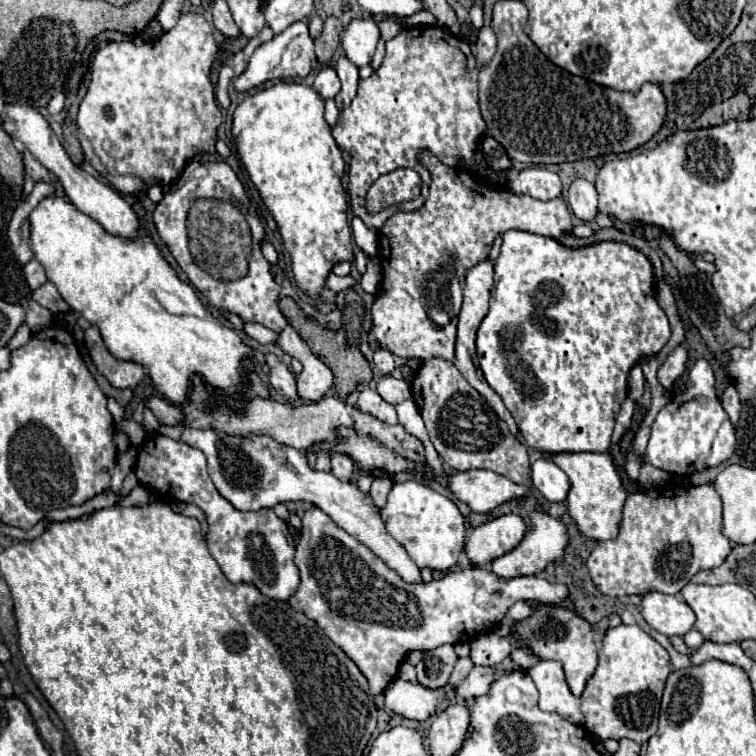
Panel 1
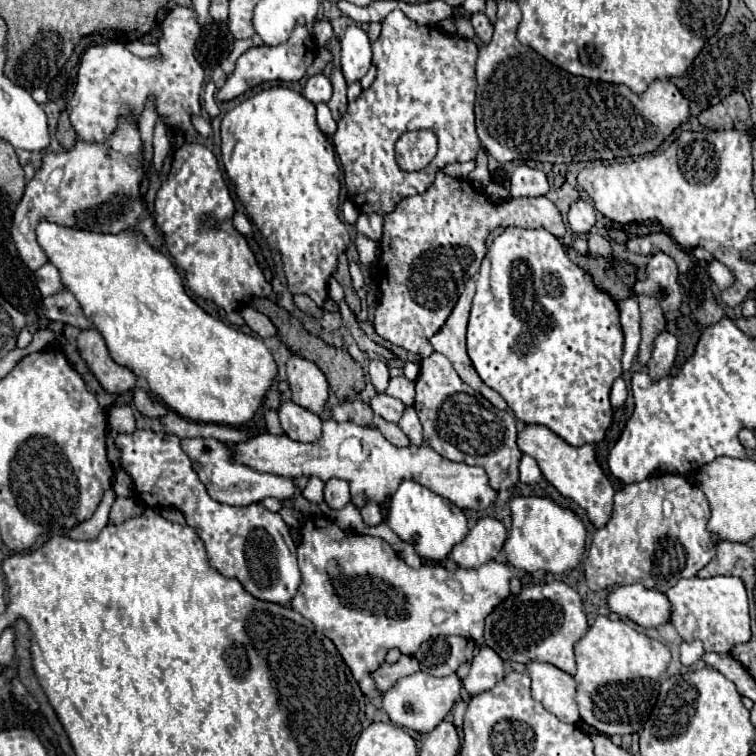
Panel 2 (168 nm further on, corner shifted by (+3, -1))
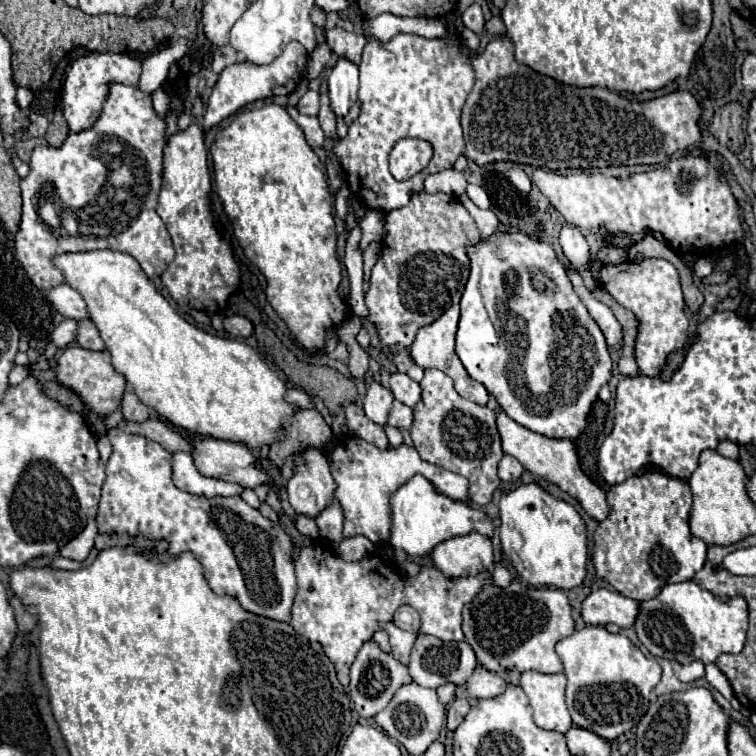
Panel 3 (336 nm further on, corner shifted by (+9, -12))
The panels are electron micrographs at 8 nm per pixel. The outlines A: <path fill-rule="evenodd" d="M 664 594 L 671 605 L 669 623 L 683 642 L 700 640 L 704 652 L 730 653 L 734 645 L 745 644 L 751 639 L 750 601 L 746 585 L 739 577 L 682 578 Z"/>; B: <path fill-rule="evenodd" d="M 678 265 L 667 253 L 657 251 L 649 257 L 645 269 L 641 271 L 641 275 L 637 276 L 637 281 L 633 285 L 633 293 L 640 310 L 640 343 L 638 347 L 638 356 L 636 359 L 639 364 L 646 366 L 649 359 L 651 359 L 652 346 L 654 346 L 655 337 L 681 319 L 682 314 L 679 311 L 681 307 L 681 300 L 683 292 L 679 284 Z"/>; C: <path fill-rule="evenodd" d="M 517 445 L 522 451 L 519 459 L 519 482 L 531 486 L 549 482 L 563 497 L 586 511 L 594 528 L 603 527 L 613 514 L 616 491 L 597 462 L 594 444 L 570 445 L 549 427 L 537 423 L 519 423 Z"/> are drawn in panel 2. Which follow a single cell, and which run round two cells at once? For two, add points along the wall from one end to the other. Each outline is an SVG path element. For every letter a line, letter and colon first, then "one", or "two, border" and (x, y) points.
A: one
B: two, border (635, 295), (642, 293), (653, 296), (658, 301), (667, 326)
C: two, border (522, 454), (528, 454), (536, 462), (545, 481)

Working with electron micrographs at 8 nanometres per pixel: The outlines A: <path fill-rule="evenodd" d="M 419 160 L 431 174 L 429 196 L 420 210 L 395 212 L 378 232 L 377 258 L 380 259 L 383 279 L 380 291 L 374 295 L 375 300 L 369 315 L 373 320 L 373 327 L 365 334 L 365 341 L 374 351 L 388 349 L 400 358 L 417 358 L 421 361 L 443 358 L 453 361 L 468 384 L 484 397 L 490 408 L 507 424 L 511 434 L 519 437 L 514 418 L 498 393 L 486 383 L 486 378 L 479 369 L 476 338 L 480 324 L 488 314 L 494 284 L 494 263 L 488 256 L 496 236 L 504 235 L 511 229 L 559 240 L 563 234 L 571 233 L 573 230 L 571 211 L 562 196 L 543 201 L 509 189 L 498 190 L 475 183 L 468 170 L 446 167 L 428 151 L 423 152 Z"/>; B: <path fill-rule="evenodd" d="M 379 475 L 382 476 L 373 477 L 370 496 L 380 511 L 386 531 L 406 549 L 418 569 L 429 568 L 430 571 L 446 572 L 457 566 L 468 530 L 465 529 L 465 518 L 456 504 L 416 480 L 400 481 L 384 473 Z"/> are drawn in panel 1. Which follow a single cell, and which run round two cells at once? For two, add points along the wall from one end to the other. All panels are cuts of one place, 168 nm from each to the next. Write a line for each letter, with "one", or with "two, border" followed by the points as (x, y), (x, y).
A: two, border (487, 259), (478, 261), (463, 278), (462, 301), (457, 316), (453, 360)
B: two, border (394, 480), (386, 496), (386, 501), (380, 509)

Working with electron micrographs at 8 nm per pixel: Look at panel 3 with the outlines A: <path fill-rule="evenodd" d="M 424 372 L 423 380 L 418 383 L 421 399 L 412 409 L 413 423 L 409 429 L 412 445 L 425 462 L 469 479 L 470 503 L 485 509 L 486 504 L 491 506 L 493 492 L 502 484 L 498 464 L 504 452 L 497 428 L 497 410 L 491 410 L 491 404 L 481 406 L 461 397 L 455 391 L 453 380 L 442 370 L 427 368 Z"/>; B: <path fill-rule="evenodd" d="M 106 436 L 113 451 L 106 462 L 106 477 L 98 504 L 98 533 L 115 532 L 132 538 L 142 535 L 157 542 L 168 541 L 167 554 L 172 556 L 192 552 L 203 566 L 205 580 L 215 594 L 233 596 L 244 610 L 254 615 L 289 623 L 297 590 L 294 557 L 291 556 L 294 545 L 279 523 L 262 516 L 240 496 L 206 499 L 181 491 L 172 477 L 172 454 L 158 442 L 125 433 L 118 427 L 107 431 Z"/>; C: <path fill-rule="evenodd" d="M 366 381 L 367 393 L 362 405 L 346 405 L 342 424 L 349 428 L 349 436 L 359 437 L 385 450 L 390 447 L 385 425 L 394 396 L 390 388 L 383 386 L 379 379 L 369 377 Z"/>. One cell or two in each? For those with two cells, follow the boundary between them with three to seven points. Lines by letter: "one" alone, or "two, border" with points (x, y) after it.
A: one
B: one
C: two, border (361, 405), (364, 413), (370, 419), (384, 426)

